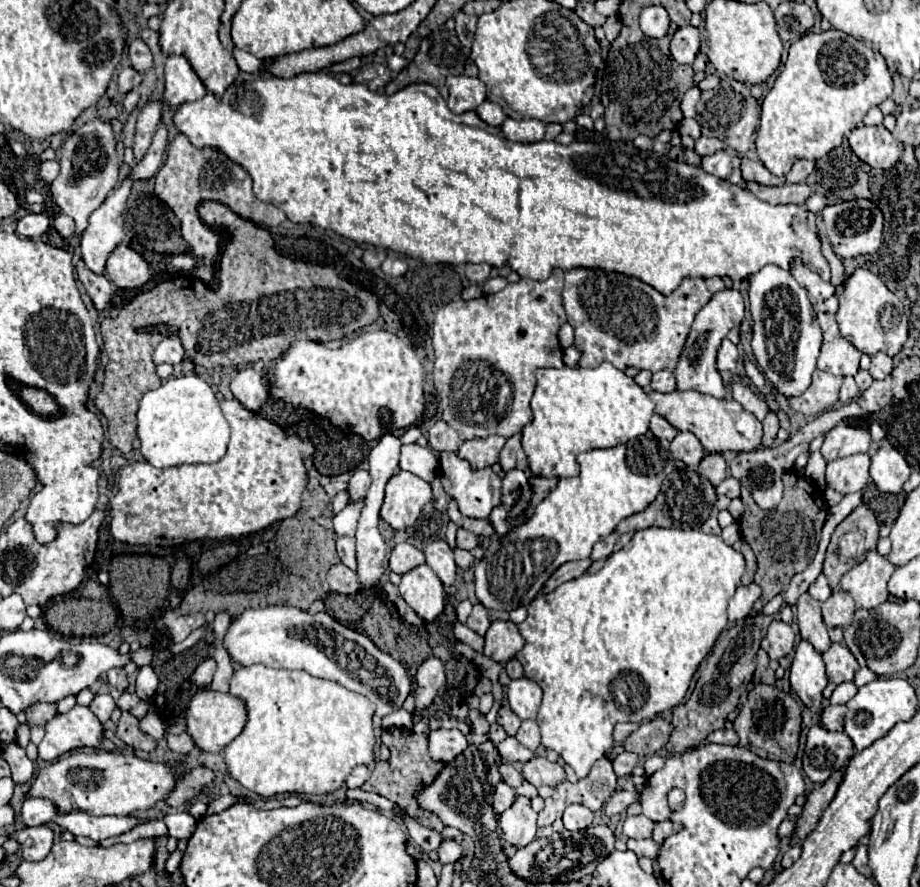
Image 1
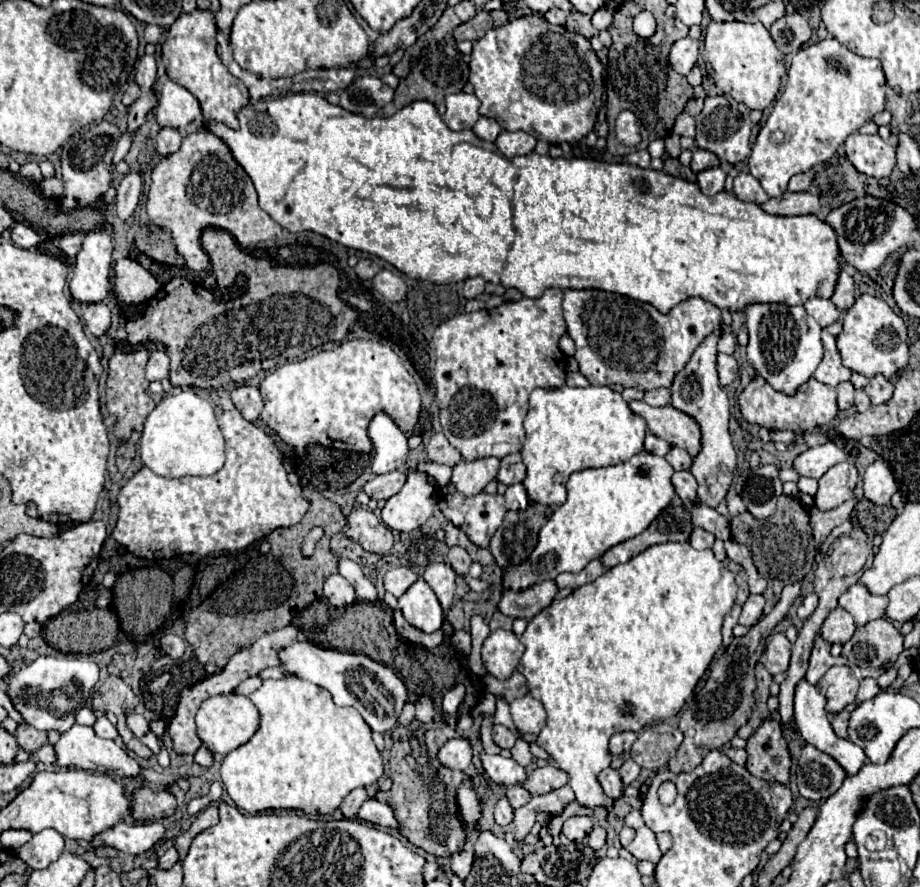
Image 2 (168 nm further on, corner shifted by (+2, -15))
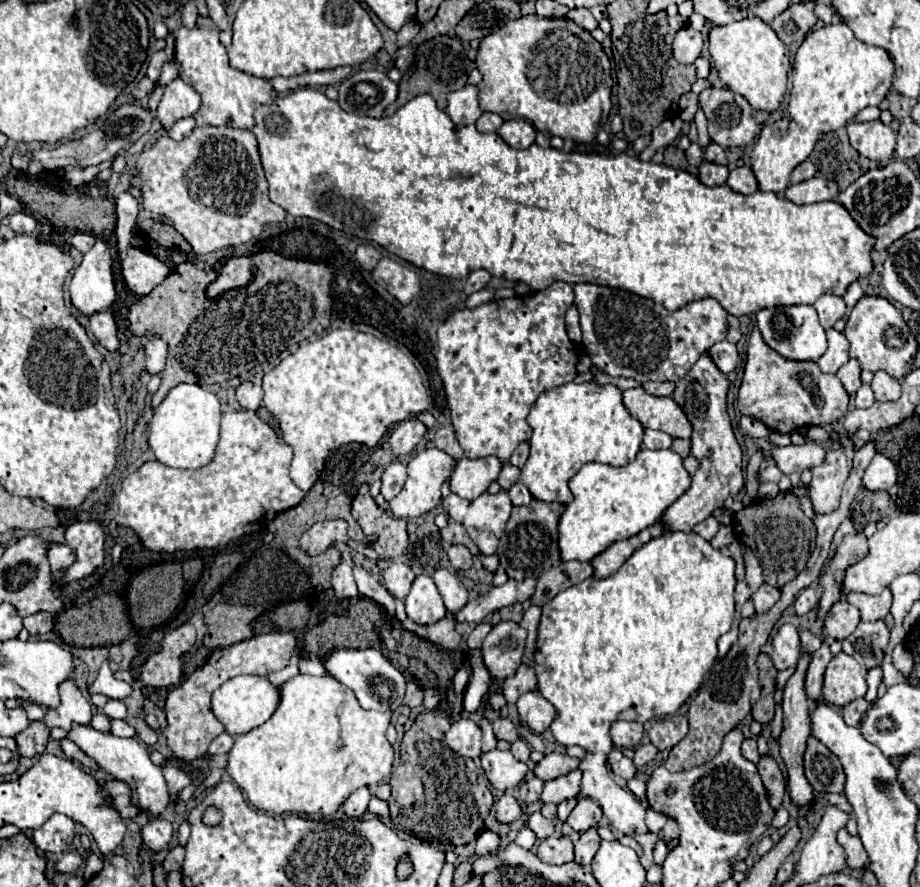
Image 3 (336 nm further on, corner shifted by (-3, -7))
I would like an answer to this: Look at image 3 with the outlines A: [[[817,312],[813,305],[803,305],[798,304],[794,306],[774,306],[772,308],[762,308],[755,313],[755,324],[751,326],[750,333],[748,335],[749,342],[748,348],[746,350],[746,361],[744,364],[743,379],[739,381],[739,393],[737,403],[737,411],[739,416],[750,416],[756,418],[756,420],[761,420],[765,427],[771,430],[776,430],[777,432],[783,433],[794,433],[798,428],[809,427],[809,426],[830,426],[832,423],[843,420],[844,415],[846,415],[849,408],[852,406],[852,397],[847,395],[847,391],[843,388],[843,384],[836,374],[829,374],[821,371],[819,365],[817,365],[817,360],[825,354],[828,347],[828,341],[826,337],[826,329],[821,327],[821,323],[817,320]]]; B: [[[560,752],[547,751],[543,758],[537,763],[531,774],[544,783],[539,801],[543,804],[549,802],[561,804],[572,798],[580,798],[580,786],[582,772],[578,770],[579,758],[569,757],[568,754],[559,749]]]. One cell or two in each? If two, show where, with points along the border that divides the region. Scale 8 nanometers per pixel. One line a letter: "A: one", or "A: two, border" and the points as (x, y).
A: two, border (753, 325), (759, 331), (761, 338), (778, 354), (794, 361), (815, 362)
B: two, border (577, 769), (573, 769), (553, 779), (548, 779), (544, 783)

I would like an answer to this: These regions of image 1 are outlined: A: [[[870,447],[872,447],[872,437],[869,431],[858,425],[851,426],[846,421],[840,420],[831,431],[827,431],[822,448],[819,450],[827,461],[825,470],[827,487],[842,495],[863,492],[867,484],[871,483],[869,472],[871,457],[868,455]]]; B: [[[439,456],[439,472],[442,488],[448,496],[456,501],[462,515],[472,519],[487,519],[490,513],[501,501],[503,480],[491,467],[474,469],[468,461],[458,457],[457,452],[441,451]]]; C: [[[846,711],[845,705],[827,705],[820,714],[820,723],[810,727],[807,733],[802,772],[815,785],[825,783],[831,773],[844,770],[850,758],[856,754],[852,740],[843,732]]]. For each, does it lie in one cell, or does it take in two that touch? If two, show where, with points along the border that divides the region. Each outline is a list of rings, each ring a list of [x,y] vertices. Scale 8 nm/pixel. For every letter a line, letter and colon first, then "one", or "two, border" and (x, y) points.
A: two, border (867, 454), (865, 452), (858, 452), (827, 462)
B: one
C: two, border (819, 723), (828, 730), (842, 732)

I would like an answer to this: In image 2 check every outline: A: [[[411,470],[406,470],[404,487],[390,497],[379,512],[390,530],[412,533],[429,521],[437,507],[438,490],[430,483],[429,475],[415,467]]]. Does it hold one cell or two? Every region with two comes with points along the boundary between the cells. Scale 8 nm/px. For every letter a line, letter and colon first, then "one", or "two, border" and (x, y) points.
A: one

